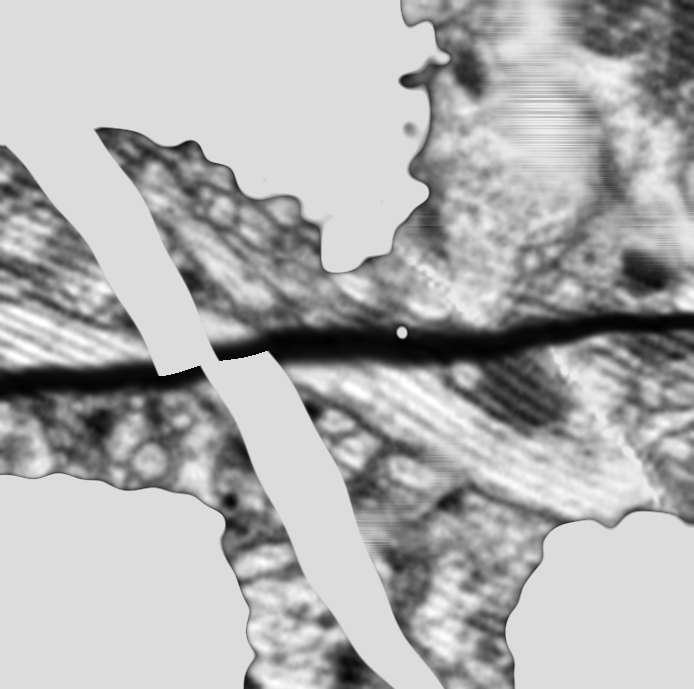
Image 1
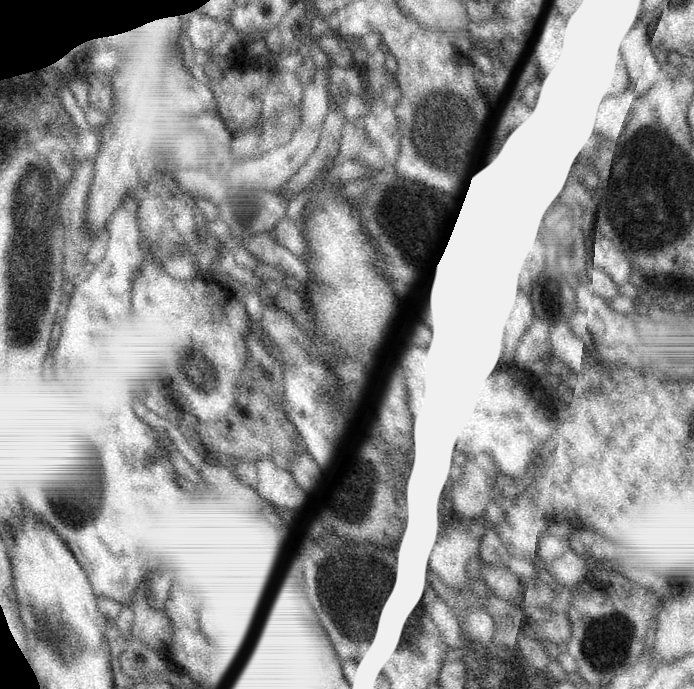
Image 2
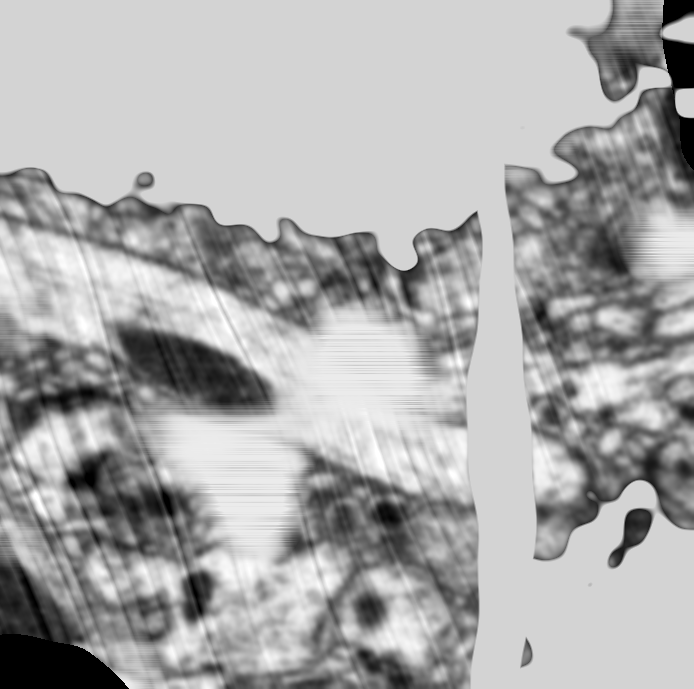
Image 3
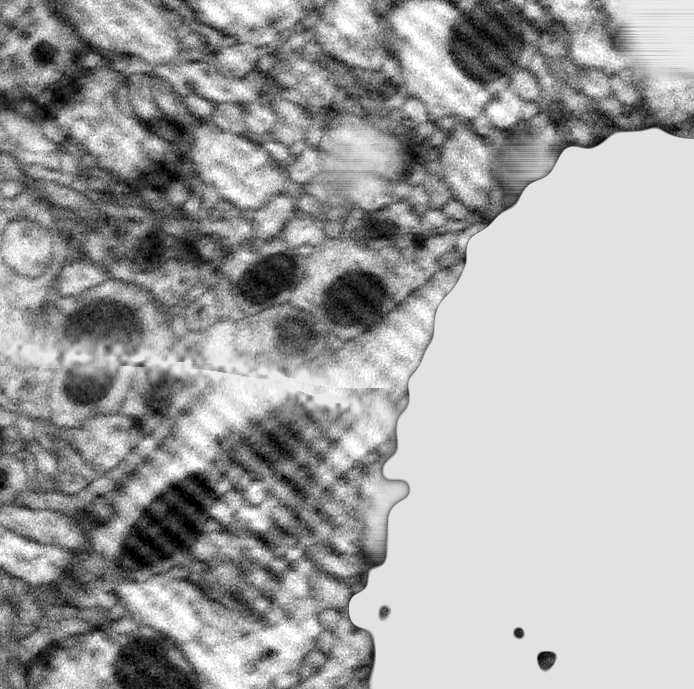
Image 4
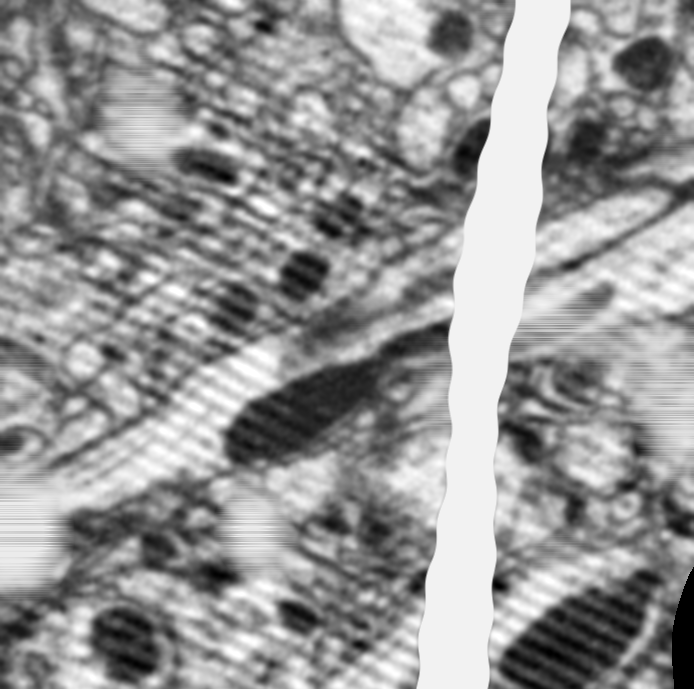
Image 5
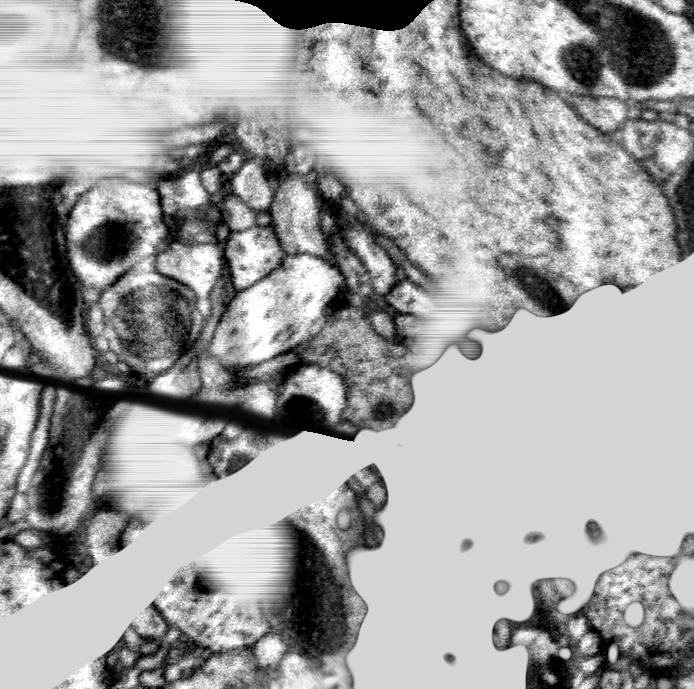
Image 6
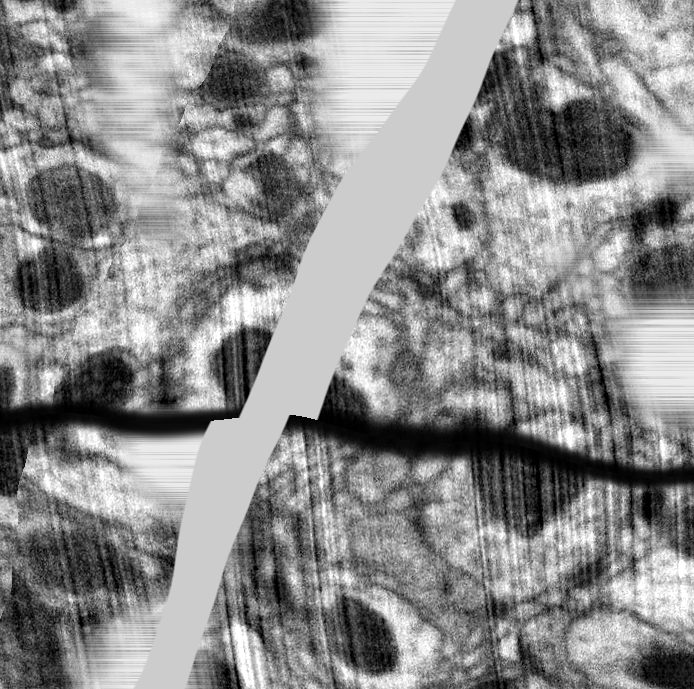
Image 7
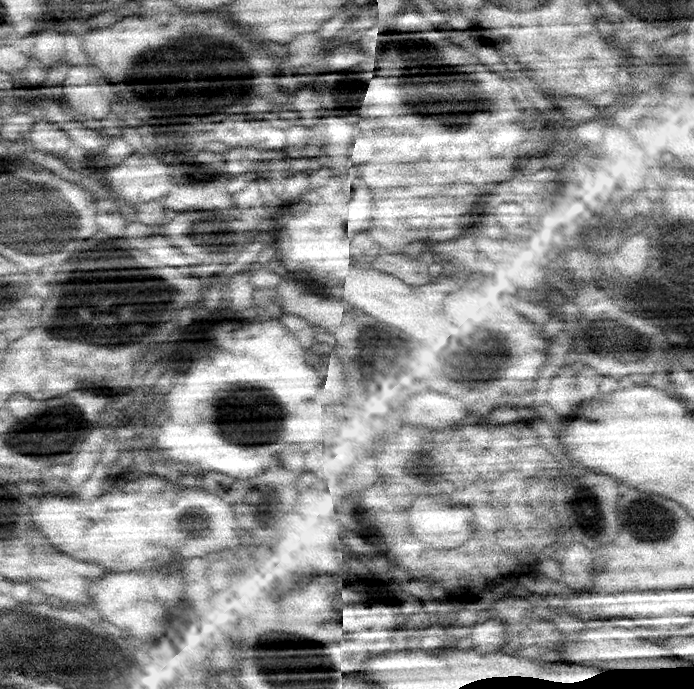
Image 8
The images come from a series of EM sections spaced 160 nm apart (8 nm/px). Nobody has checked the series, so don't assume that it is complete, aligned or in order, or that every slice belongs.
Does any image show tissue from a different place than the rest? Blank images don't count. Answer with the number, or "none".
6

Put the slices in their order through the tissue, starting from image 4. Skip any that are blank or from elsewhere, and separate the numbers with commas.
4, 5, 3, 1, 2, 8, 7

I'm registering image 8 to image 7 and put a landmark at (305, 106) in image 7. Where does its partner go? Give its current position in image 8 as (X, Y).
(250, 156)

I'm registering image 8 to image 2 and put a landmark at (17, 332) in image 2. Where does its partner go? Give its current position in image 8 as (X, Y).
(123, 683)

